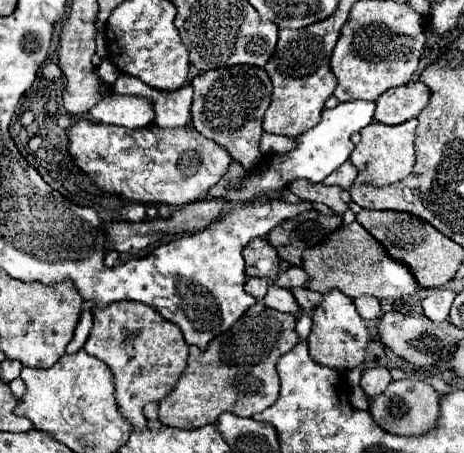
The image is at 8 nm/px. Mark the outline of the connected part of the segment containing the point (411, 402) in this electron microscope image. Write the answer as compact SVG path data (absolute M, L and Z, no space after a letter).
M396 380L384 394L376 396L370 404L370 414L378 426L390 434L400 436L420 436L436 428L440 416L440 394L426 382L420 380Z

